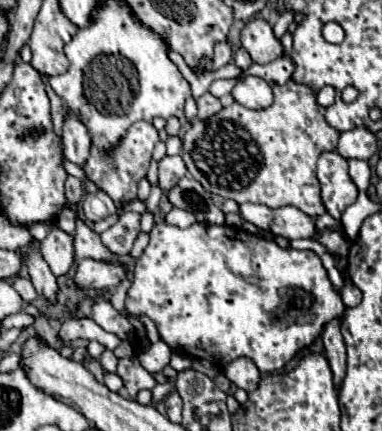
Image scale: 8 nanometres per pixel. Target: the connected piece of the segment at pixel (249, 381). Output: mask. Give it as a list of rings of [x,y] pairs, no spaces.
[[[236,358],[232,360],[226,368],[224,368],[224,376],[234,382],[238,388],[244,388],[246,392],[256,390],[258,382],[260,382],[260,372],[254,366],[254,362],[250,362],[250,358]]]

